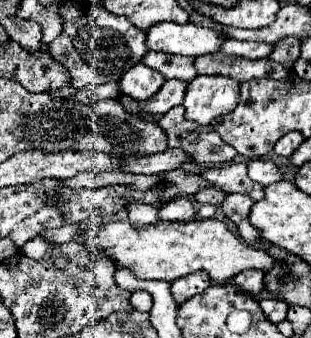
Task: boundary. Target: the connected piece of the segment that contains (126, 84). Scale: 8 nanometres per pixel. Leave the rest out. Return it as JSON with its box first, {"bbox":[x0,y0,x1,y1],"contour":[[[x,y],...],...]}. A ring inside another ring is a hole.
{"bbox":[119,63,163,99],"contour":[[[137,63],[127,71],[127,75],[123,75],[123,79],[119,81],[119,89],[123,95],[129,95],[133,99],[149,99],[155,91],[159,91],[163,81],[163,75],[143,63]]]}

